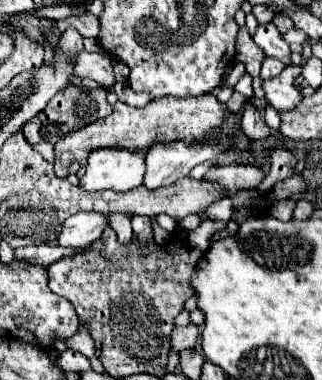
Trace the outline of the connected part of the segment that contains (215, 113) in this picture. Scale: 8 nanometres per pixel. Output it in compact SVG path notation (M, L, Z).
M200 95L200 97L158 97L152 99L146 107L130 107L126 103L116 103L114 111L90 123L88 127L82 127L78 131L68 133L54 145L54 173L58 177L68 175L68 167L72 161L86 159L92 151L102 147L118 147L128 151L146 151L154 143L170 143L176 139L182 139L186 143L200 141L202 137L210 135L222 119L228 115L224 105L214 95Z

